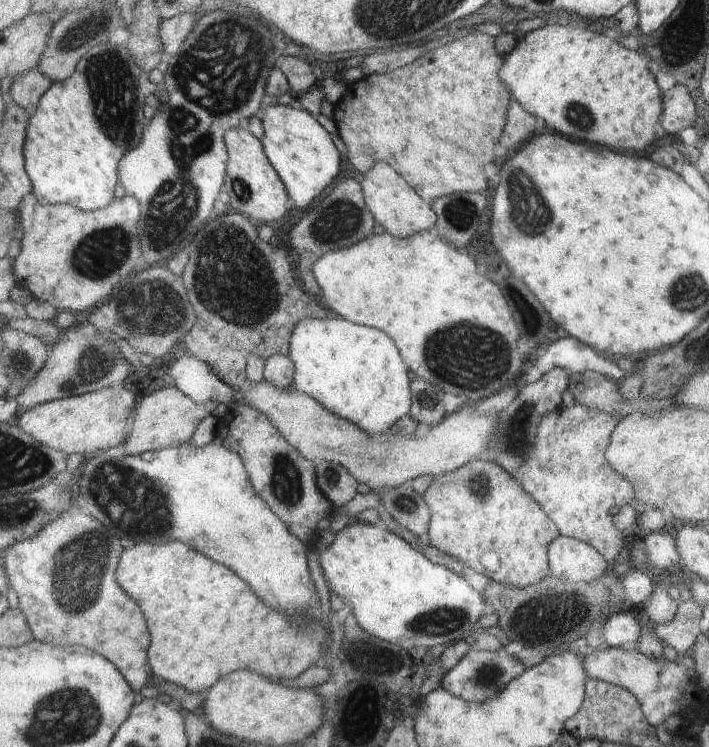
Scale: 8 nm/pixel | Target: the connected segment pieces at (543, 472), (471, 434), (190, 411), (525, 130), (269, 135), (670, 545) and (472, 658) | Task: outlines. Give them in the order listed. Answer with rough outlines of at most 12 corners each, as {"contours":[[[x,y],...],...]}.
{"contours":[[[574,402],[545,414],[519,482],[559,535],[607,562],[609,510],[634,504],[605,462],[623,416]],[[267,380],[234,403],[265,414],[316,464],[371,489],[455,472],[489,450],[501,412],[469,410],[427,438],[373,435]],[[176,386],[137,404],[125,454],[190,443],[219,402]],[[513,99],[500,144],[516,151],[535,130],[535,118]],[[266,105],[260,140],[309,210],[341,172],[331,134],[311,112]],[[667,532],[643,540],[649,564],[658,571],[680,566]],[[510,646],[470,649],[441,688],[466,702],[487,702],[520,677]]]}

